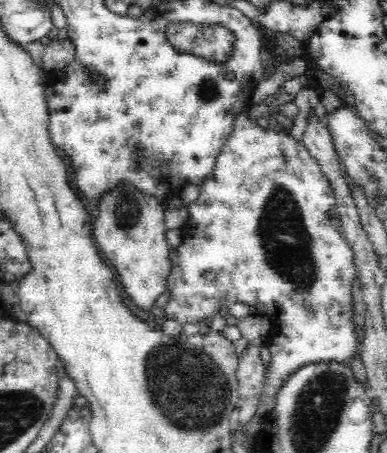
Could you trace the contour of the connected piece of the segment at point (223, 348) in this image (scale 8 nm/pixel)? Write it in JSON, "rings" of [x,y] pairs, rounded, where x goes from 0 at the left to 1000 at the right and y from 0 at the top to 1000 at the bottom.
{"rings":[[[543,731],[522,744],[522,770],[568,812],[584,843],[589,843],[597,868],[615,868],[612,808],[618,806],[615,779],[599,753],[568,742],[563,733]]]}

